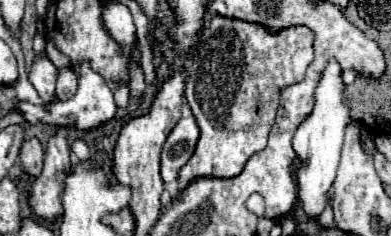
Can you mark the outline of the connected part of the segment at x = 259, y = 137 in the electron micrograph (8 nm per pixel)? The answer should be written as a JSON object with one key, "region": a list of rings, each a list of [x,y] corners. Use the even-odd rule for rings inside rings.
{"region":[[[210,16],[210,26],[204,28],[204,36],[194,50],[192,64],[188,68],[186,98],[200,124],[200,140],[196,152],[188,164],[180,170],[180,190],[192,184],[198,178],[234,178],[238,176],[248,158],[266,148],[270,128],[276,118],[280,92],[304,78],[308,64],[314,60],[314,32],[306,26],[286,26],[278,32],[270,32],[262,24],[244,22],[236,18]]]}

